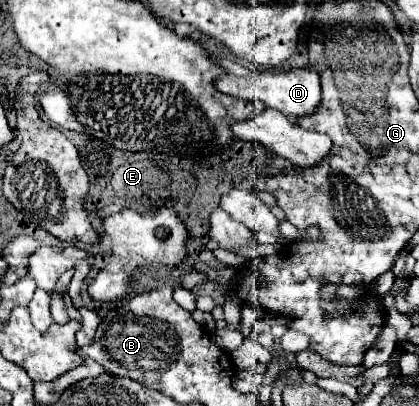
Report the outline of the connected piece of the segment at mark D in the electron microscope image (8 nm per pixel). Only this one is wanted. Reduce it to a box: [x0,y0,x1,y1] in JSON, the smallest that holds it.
[216,69,320,123]

